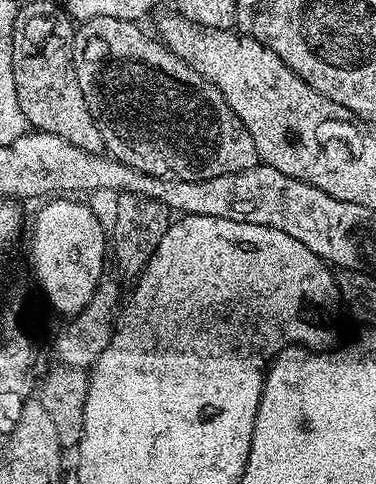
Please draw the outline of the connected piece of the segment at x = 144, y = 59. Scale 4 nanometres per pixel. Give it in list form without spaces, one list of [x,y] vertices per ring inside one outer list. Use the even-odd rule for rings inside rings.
[[[86,19],[74,31],[72,68],[102,133],[104,151],[134,169],[142,169],[142,173],[186,181],[222,177],[222,173],[238,173],[257,166],[254,137],[230,109],[226,97],[163,43],[153,36],[152,40],[140,26],[130,19]]]

